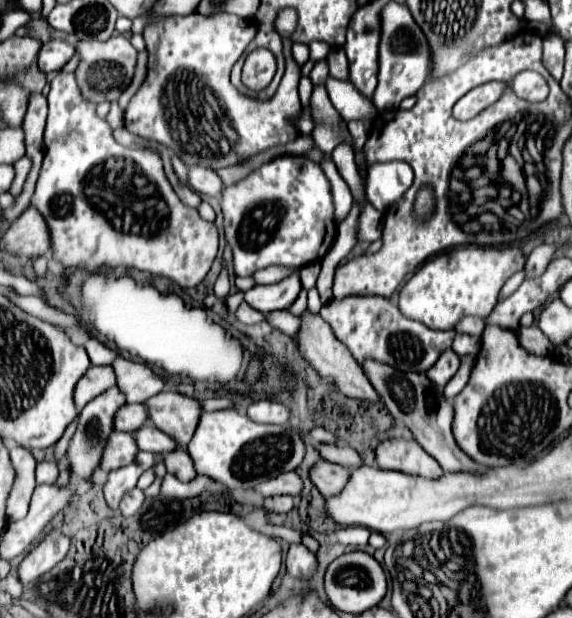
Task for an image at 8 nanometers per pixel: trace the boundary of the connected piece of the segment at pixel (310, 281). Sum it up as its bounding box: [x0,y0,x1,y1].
[299,263,319,289]

